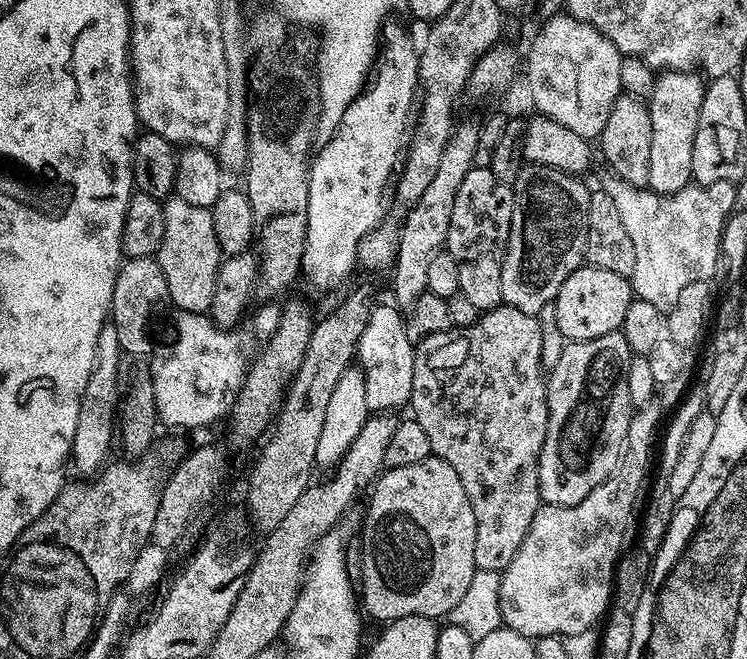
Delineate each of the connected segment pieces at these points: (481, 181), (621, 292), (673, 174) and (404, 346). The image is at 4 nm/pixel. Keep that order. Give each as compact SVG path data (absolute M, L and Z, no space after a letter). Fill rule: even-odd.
M472 168L466 178L462 178L462 186L458 186L458 195L454 197L454 210L450 213L450 230L446 241L446 250L458 262L458 286L459 293L466 296L471 305L479 308L481 313L489 312L492 308L498 307L502 302L502 262L504 261L504 248L508 245L508 235L510 234L510 222L514 214L514 194L511 184L503 184L495 177L490 168Z
M582 266L562 282L555 298L558 327L565 341L593 340L602 334L621 331L624 327L626 310L630 310L634 293L629 277L614 274L614 270L602 270Z
M665 71L657 75L654 94L646 102L650 114L650 174L647 187L660 196L672 196L693 183L694 138L706 84L699 75Z
M377 303L373 307L370 318L366 322L366 330L362 330L360 347L358 349L358 367L364 373L366 382L366 402L373 413L395 409L395 404L407 405L412 398L412 383L414 382L414 346L410 338L406 338L406 320L401 309L395 303Z

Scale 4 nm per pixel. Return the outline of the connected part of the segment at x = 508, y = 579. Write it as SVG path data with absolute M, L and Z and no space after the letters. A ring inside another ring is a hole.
M650 403L644 408L636 408L632 414L630 422L630 430L628 431L628 439L624 445L624 451L620 453L620 462L612 475L606 478L606 482L602 482L598 486L594 486L594 490L590 490L590 494L586 494L586 498L582 498L582 502L578 502L572 508L556 508L552 504L544 504L538 514L534 514L534 522L530 522L530 530L526 534L526 538L522 542L522 546L518 546L518 554L514 554L514 558L510 562L510 566L504 569L500 577L500 612L503 627L518 634L529 638L539 638L542 636L559 636L561 638L570 634L582 634L582 630L587 628L596 628L597 625L605 619L608 606L612 602L612 585L616 574L616 562L622 555L622 549L625 547L624 539L628 536L628 527L632 524L632 511L636 508L636 499L640 496L640 483L644 479L647 481L650 476L650 468L648 472L648 463L652 460L652 443L657 443L656 427L660 424L660 412L656 409L655 403Z

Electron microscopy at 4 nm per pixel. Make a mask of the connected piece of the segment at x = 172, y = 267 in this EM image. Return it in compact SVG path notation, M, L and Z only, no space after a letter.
M175 194L163 201L163 205L166 231L154 259L162 266L162 274L166 274L170 301L175 307L177 304L180 312L207 313L214 302L214 288L222 259L218 237L214 234L214 218L209 209L194 206Z

